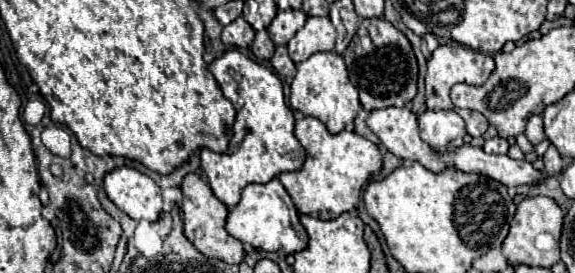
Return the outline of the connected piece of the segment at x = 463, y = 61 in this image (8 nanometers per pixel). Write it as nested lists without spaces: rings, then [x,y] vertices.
[[[440,45],[434,49],[434,53],[428,59],[428,71],[426,71],[426,105],[428,109],[456,109],[450,103],[450,89],[456,83],[466,83],[466,85],[484,85],[490,73],[494,71],[494,59],[488,53],[474,51],[464,45]]]

